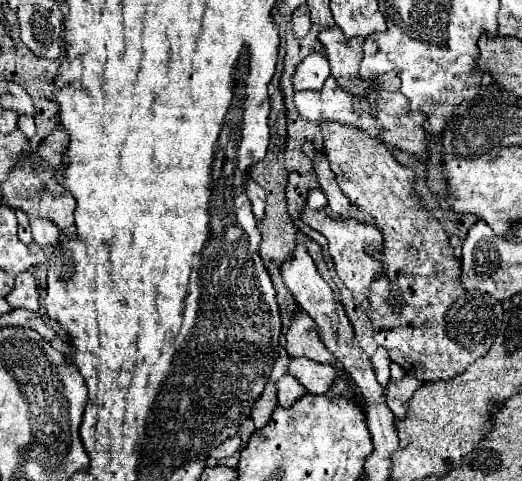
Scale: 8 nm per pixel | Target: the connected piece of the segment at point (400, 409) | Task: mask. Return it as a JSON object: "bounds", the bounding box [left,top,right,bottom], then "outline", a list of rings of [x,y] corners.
{"bounds":[387,376,421,420],"outline":[[[405,376],[403,380],[399,382],[389,382],[387,386],[387,406],[395,412],[395,418],[397,420],[403,420],[407,416],[407,410],[409,410],[409,400],[411,400],[411,394],[421,386],[421,382],[417,378],[411,378],[411,376]]]}

